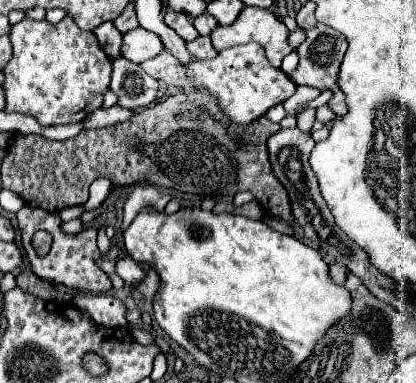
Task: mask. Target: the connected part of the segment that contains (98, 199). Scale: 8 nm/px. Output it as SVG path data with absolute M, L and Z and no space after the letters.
M107 178L95 180L95 182L91 184L91 196L89 196L89 200L83 204L83 208L85 208L85 210L95 210L95 208L99 208L99 206L103 204L103 200L107 198L109 190L111 190L111 182L109 182Z

